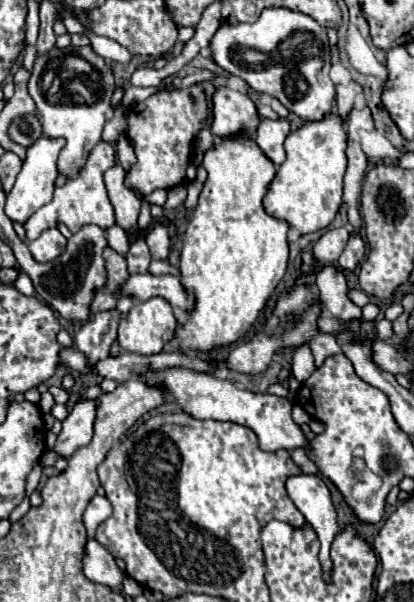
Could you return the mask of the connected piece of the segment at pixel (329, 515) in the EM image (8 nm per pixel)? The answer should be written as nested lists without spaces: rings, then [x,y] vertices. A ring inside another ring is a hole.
[[[292,476],[286,482],[286,490],[294,502],[294,506],[304,514],[306,522],[316,530],[320,540],[320,564],[322,564],[322,578],[330,582],[332,574],[332,558],[330,546],[338,534],[336,510],[332,504],[332,496],[328,486],[322,482],[320,476]]]

